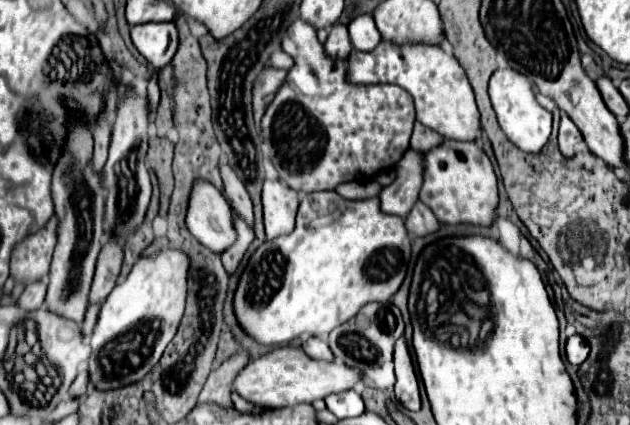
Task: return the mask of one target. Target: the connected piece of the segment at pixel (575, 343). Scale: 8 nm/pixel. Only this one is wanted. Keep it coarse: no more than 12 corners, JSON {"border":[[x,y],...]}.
{"border":[[575,334],[567,340],[565,354],[579,366],[589,356],[589,344]]}

